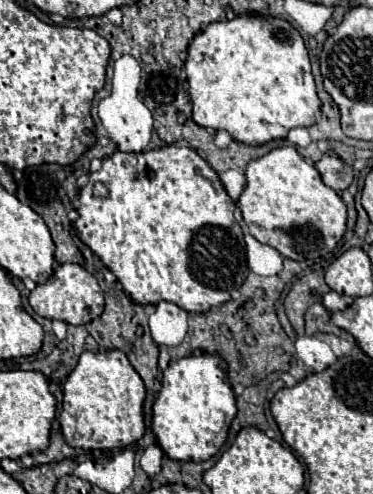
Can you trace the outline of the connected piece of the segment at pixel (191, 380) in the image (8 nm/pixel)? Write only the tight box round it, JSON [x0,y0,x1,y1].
[152,355,236,461]

